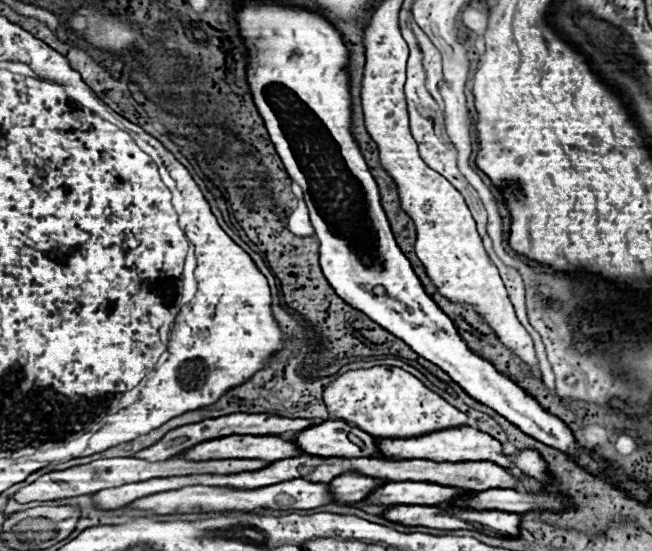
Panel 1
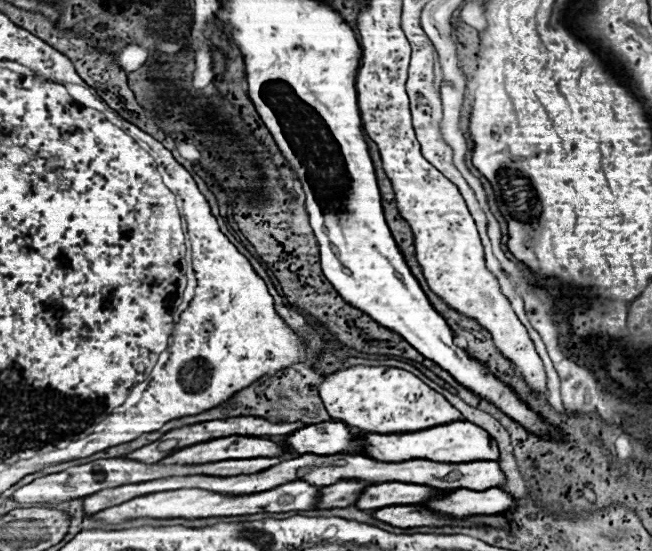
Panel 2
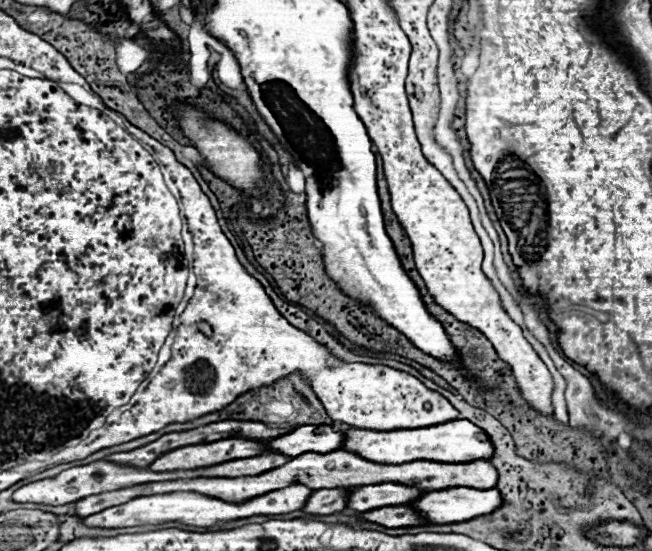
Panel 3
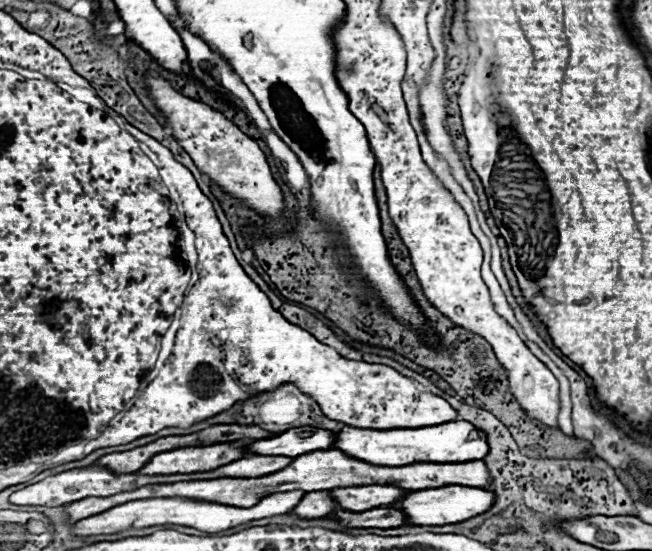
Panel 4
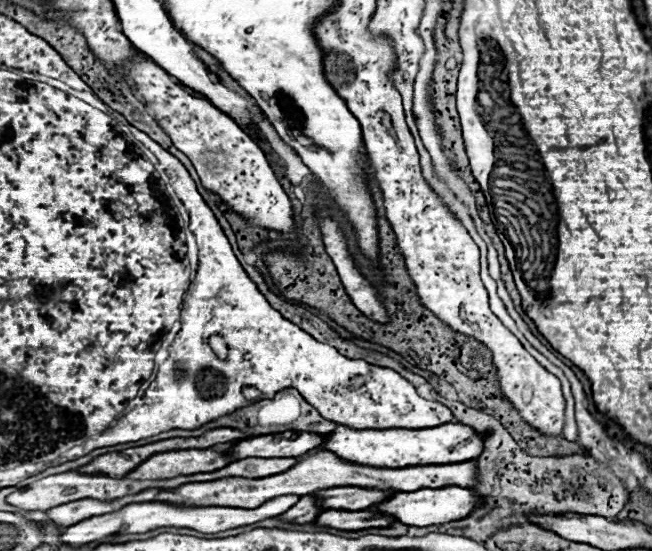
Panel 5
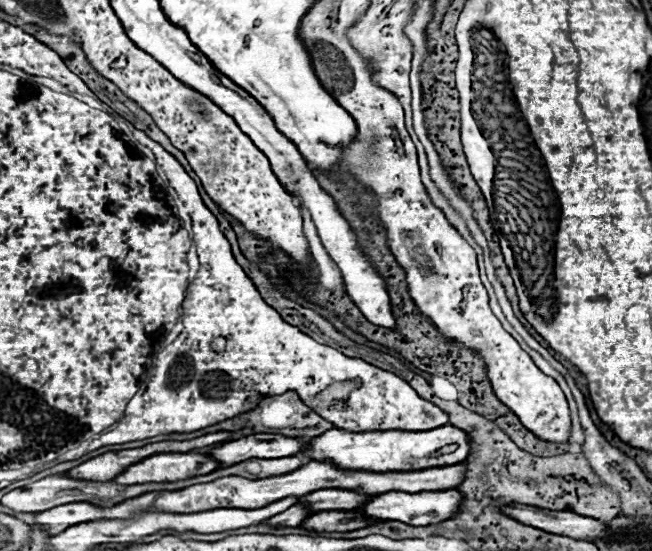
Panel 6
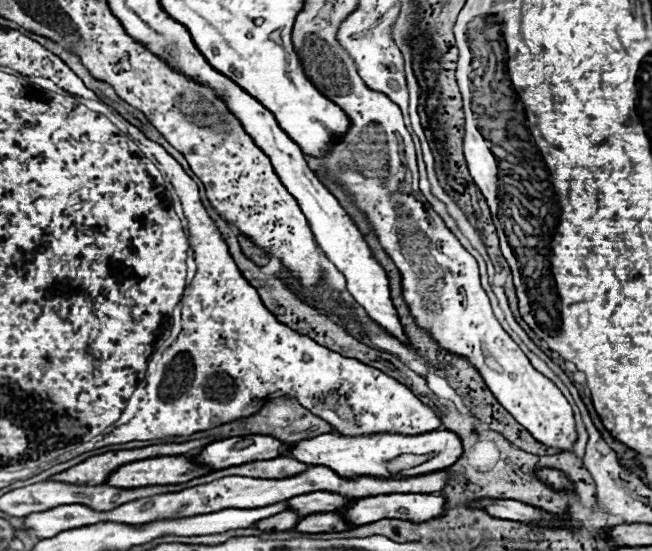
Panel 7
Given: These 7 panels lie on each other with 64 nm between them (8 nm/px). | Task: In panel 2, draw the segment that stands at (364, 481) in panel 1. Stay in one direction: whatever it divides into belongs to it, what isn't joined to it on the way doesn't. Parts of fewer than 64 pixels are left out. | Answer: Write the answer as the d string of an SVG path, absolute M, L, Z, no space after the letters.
M340 480L332 484L330 488L322 488L318 494L318 500L314 504L316 510L330 510L330 508L346 508L352 506L360 492L366 488L366 482L354 482L354 480Z

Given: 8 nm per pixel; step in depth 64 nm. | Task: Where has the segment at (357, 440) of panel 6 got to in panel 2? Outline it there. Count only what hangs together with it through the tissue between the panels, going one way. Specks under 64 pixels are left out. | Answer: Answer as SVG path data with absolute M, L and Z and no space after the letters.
M458 420L458 422L450 422L450 424L442 424L442 426L418 430L418 432L400 432L400 434L364 432L362 436L366 436L366 452L364 454L370 456L370 458L374 458L374 460L418 460L418 456L422 456L424 460L442 460L442 462L498 460L498 446L496 446L496 442L488 436L488 432L484 432L482 428L478 428L476 424L466 422L466 420Z

